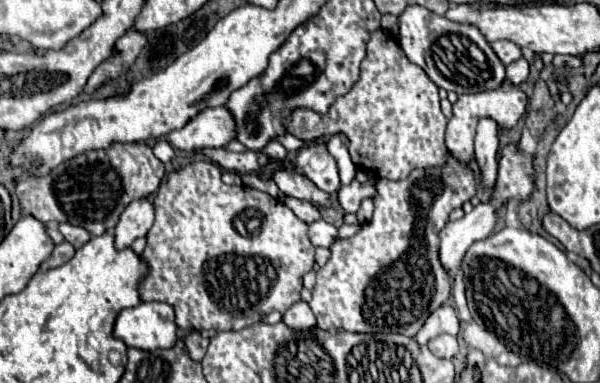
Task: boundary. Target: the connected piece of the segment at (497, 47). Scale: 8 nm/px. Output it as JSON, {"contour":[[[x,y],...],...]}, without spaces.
{"contour":[[[496,40],[496,42],[492,42],[492,48],[494,48],[496,56],[502,60],[504,66],[508,66],[508,64],[522,58],[522,50],[510,40]]]}

